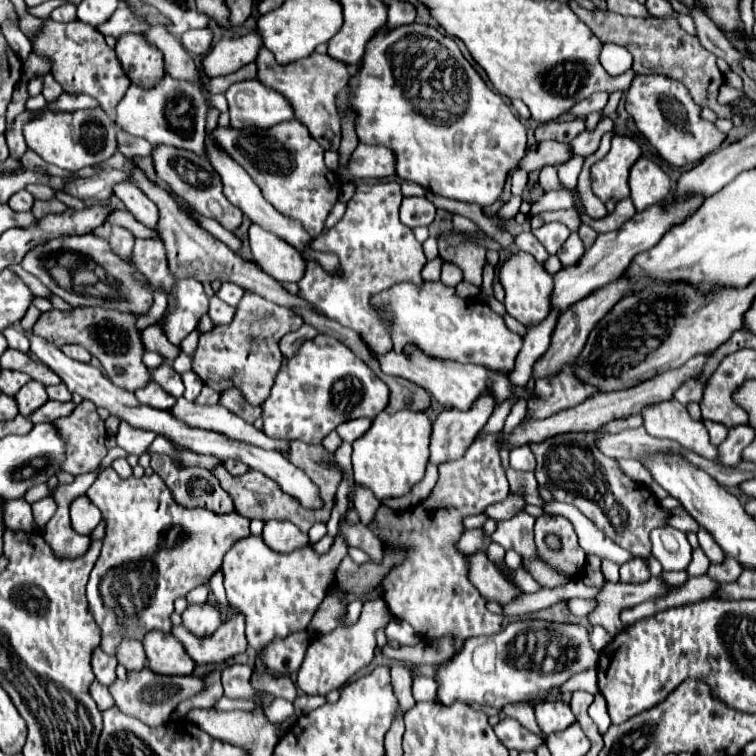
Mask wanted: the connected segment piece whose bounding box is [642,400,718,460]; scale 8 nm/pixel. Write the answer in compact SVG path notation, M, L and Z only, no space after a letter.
M666 400L658 404L648 404L642 408L644 428L654 438L670 438L682 448L688 448L704 458L714 460L718 448L710 444L706 428L700 420L692 420L678 400Z

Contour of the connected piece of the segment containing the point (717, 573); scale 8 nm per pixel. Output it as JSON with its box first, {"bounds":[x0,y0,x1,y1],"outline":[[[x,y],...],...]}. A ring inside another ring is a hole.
{"bounds":[708,558,742,582],"outline":[[[724,558],[722,564],[710,564],[708,576],[718,582],[734,582],[742,572],[742,566],[734,558]]]}

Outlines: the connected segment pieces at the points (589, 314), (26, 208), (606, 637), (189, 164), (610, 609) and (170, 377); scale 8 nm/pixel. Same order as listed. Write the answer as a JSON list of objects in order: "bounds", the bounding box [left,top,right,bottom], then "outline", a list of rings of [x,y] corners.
[{"bounds":[534,276,632,378],"outline":[[[622,276],[598,290],[594,290],[590,296],[574,302],[568,310],[562,312],[562,316],[558,318],[558,324],[554,328],[554,334],[552,334],[552,344],[550,348],[546,350],[546,354],[534,364],[534,376],[536,378],[542,378],[542,376],[552,376],[554,372],[558,372],[558,368],[562,368],[562,364],[570,364],[576,360],[576,356],[582,352],[584,344],[586,344],[586,338],[588,334],[592,332],[592,328],[602,320],[602,316],[606,316],[606,312],[610,312],[610,308],[626,294],[632,290],[632,282]]]},{"bounds":[8,190,34,212],"outline":[[[26,190],[16,192],[16,194],[8,200],[8,206],[10,206],[12,210],[16,210],[16,212],[30,212],[30,204],[34,204],[34,198],[32,198],[32,194],[26,192]]]},{"bounds":[590,628,612,652],"outline":[[[596,628],[596,630],[592,630],[590,632],[590,642],[592,642],[592,646],[600,652],[602,648],[606,648],[606,644],[612,640],[612,636],[604,630],[604,628]]]},{"bounds":[150,144,242,230],"outline":[[[158,144],[158,146],[154,146],[150,158],[152,158],[156,176],[160,180],[164,180],[178,196],[182,196],[186,202],[190,202],[202,216],[218,220],[226,230],[236,230],[240,226],[242,212],[238,212],[238,208],[234,208],[234,204],[228,202],[228,198],[222,192],[222,180],[220,180],[218,172],[212,168],[212,164],[204,156],[194,154],[190,150]]]},{"bounds":[586,578,670,636],"outline":[[[650,578],[644,584],[626,582],[606,582],[596,596],[596,608],[586,616],[588,624],[604,626],[612,636],[620,633],[624,626],[619,614],[624,608],[632,608],[644,600],[662,596],[670,590],[660,578]]]},{"bounds":[152,362,184,398],"outline":[[[164,362],[164,364],[160,364],[158,368],[152,370],[152,382],[156,382],[158,386],[162,386],[174,398],[180,398],[184,394],[182,378],[180,378],[180,374],[176,374],[172,370],[172,366],[168,362]]]}]

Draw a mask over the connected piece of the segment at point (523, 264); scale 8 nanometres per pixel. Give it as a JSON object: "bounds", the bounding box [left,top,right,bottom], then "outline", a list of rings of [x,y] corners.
{"bounds":[500,252,552,328],"outline":[[[518,252],[510,256],[502,266],[500,282],[506,290],[506,312],[516,318],[526,328],[540,324],[550,314],[550,296],[552,296],[552,276],[546,272],[542,264],[538,264],[532,256],[526,256],[524,252]]]}

